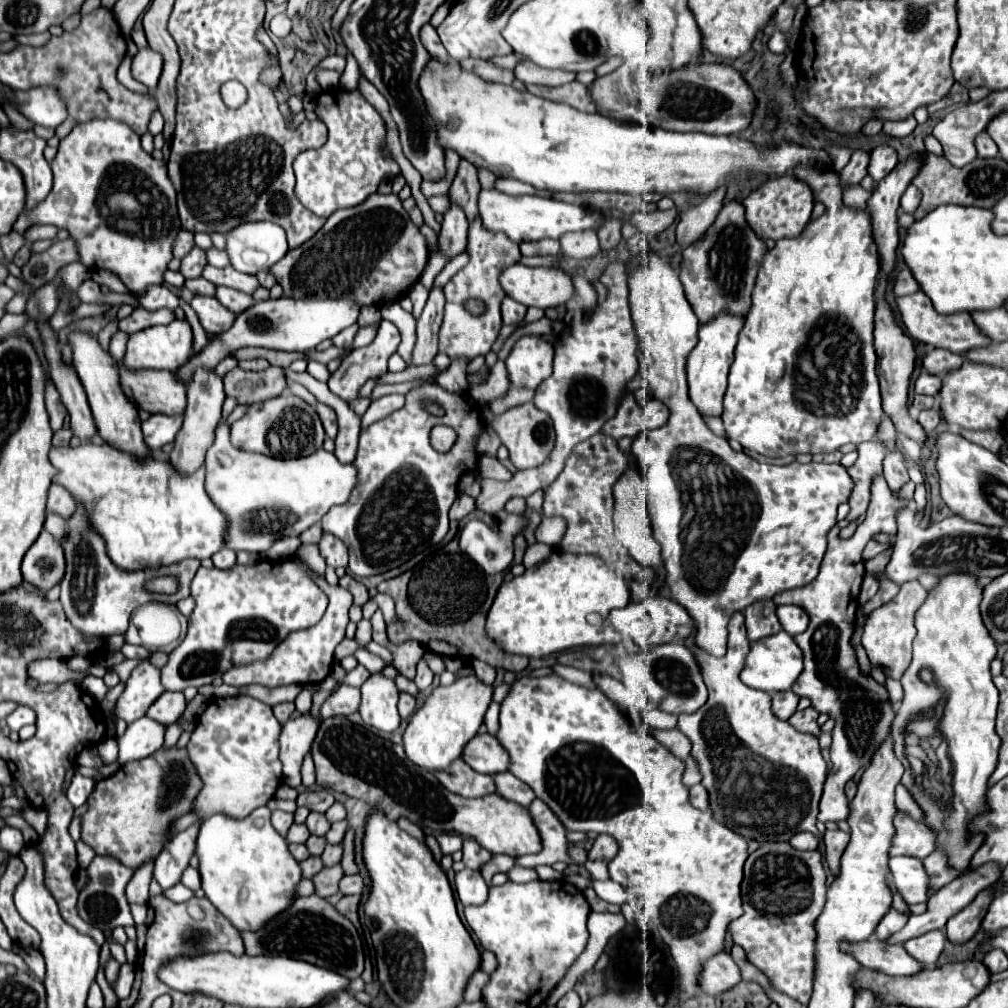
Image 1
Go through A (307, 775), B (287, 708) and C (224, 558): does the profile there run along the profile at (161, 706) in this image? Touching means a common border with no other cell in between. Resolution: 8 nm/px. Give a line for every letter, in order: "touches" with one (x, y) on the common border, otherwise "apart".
A: apart
B: apart
C: apart

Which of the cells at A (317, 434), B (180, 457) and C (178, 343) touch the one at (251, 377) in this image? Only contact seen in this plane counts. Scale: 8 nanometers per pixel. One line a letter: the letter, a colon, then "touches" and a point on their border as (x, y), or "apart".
A: touches (268, 399)
B: touches (223, 387)
C: apart

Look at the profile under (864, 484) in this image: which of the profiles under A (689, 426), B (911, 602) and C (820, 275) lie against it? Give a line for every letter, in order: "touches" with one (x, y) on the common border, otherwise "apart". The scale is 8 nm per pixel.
A: touches (852, 481)
B: apart
C: touches (865, 441)

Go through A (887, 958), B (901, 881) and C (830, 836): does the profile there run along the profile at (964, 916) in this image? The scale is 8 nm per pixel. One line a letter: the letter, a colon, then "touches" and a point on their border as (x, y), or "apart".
A: apart
B: apart
C: apart

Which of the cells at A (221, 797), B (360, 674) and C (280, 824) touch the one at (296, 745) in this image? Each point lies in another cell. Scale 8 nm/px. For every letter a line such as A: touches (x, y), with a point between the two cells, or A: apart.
A: touches (278, 754)
B: apart
C: apart

